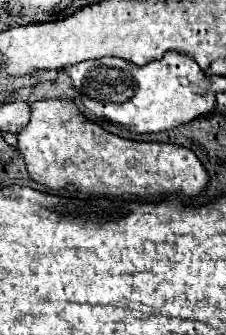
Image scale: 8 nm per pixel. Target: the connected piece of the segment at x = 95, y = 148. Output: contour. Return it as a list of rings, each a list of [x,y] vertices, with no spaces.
[[[42,100],[34,102],[32,118],[28,126],[18,132],[18,150],[26,158],[30,176],[48,186],[48,188],[66,188],[68,184],[76,186],[78,192],[96,194],[96,196],[120,196],[132,194],[138,198],[162,196],[162,198],[196,198],[206,190],[210,176],[198,156],[176,144],[158,144],[158,142],[134,142],[120,136],[114,136],[100,128],[98,124],[84,118],[72,100]]]

